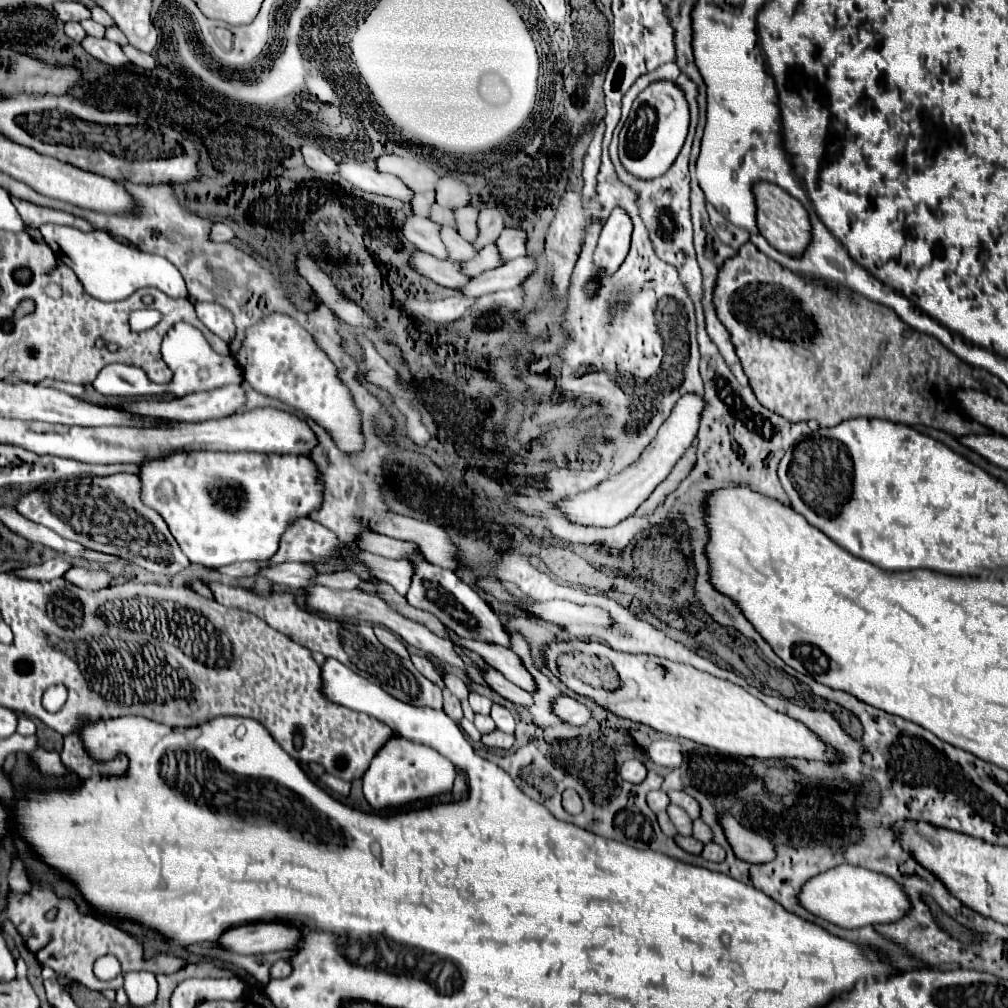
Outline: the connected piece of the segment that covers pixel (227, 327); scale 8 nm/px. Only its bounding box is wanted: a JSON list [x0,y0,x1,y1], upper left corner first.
[195,302,235,340]

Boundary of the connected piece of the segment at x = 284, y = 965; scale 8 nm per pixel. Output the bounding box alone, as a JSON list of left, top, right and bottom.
[271,960,293,978]

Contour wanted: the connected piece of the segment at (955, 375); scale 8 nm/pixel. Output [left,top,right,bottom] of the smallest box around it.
[717,268,1005,438]

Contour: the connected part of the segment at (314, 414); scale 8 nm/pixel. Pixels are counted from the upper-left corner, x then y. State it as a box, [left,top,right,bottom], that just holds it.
[233,312,365,456]

